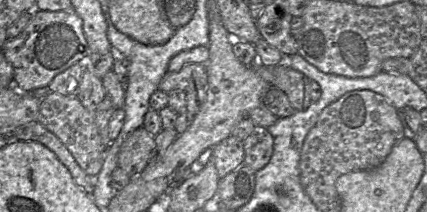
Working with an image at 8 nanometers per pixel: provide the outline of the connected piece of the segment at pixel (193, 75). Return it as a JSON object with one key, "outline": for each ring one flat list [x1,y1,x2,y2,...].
{"outline":[[189,64,178,72,167,72,161,79,159,90,170,93,175,90,191,92,195,87,208,85,206,64]]}

